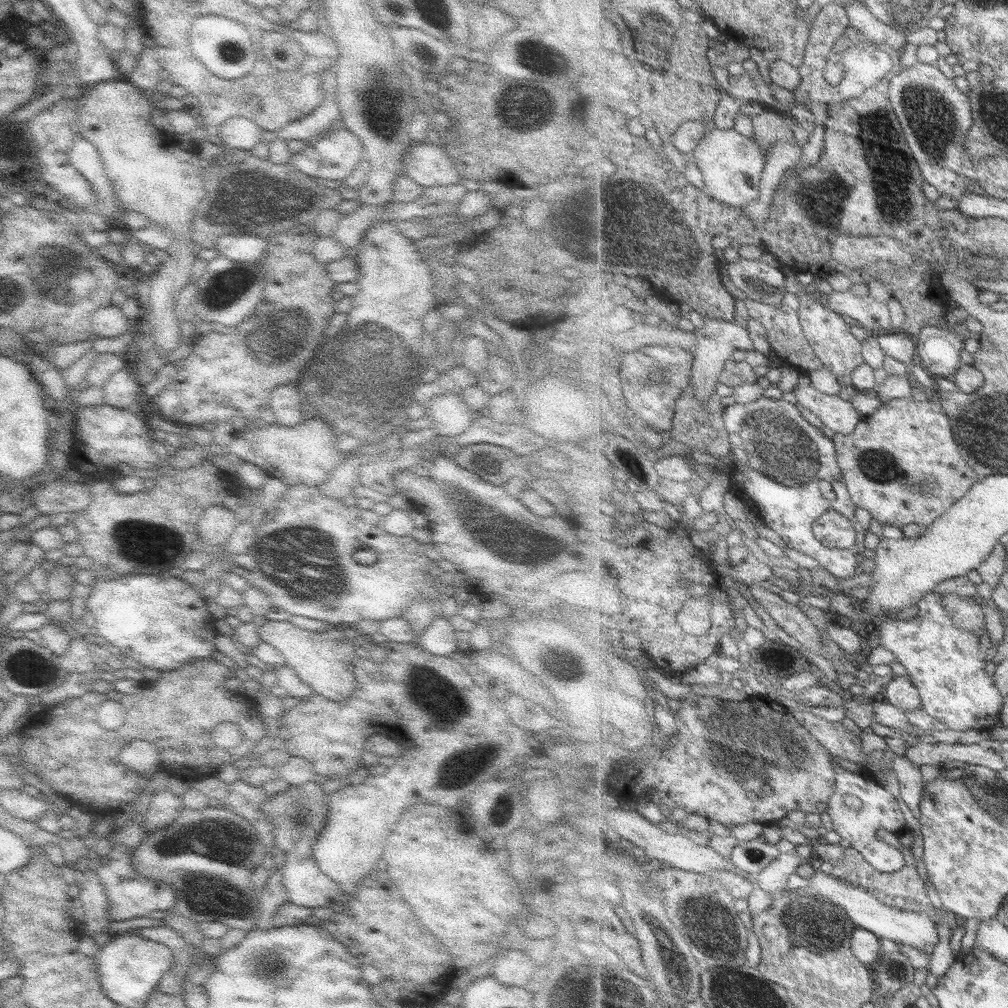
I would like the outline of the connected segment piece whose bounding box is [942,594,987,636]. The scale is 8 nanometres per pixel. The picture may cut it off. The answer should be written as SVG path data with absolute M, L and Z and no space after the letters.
M944 594L944 605L952 613L954 621L964 628L976 629L980 635L987 636L987 626L984 610L984 604L978 604L972 598L964 598L958 594Z

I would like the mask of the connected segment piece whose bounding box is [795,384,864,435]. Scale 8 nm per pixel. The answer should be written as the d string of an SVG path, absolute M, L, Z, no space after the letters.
M812 384L797 386L795 393L798 402L837 434L852 434L863 422L864 416L853 401L844 400L839 395L822 392Z

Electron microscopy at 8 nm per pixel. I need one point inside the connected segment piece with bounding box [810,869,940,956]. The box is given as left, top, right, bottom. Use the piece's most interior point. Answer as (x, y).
(915, 929)

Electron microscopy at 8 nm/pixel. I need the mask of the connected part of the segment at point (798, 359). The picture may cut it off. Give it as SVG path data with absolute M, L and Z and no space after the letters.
M747 297L744 301L750 316L760 321L766 328L771 349L773 349L774 353L783 363L793 365L801 372L808 371L809 373L814 370L822 370L825 367L824 361L816 354L805 336L802 318L798 314L798 310L792 309L786 303L774 306L758 302L750 297Z

